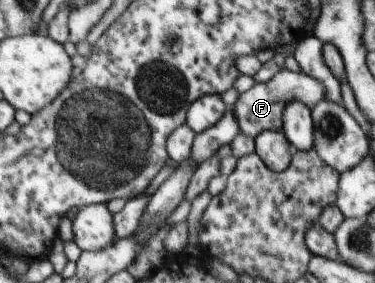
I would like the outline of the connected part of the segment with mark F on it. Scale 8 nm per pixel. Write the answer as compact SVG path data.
M284 68L268 82L256 83L250 90L243 92L233 104L232 112L236 117L240 133L255 139L263 130L280 131L283 128L284 107L292 101L302 101L310 109L325 98L325 88L318 79L304 72L294 73Z

